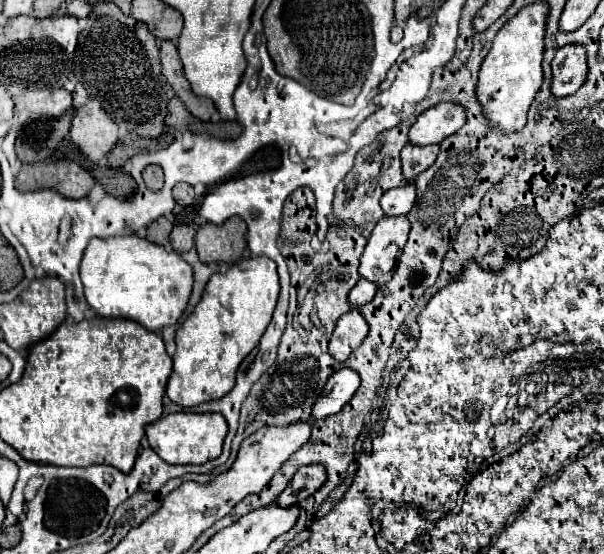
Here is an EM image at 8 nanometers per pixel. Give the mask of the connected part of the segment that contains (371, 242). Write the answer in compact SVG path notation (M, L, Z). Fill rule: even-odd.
M404 215L384 217L374 227L360 261L360 277L384 285L392 279L396 257L400 257L410 233L410 221Z

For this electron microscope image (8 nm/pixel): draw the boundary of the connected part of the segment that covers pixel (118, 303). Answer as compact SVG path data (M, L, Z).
M138 235L92 239L84 249L80 277L86 301L100 317L132 319L150 331L178 323L194 281L190 265L178 253L166 251L162 245Z

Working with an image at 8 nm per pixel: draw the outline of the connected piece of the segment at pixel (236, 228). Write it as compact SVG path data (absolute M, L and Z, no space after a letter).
M230 217L224 221L224 225L212 225L206 223L196 233L196 249L202 263L238 263L242 259L242 253L246 249L246 223L242 217Z

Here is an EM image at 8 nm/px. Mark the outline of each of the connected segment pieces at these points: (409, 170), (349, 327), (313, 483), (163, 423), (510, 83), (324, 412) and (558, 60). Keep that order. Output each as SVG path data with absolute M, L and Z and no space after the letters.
M406 145L402 149L402 173L408 181L414 181L418 173L426 171L434 161L436 155L440 151L440 145L426 145L426 147L418 147L418 145Z
M350 309L350 313L344 313L334 329L334 335L330 339L330 355L336 361L346 361L348 355L362 345L362 341L368 335L368 323L362 317L358 309Z
M306 465L294 473L292 481L280 493L276 503L282 507L290 507L294 503L300 503L306 497L314 495L324 485L324 481L326 481L326 469L322 465Z
M170 413L162 415L158 421L150 423L146 427L146 439L150 447L162 457L166 463L192 463L192 465L202 465L206 461L212 461L220 457L222 453L222 443L228 433L228 423L220 413Z
M530 3L522 7L494 37L478 79L478 101L486 109L486 117L494 131L514 133L526 125L526 113L542 85L542 55L548 3Z
M354 369L336 371L322 389L320 399L312 409L312 419L324 419L328 415L338 413L352 399L358 387L360 387L360 375Z
M564 45L552 61L552 93L556 97L576 93L588 77L586 49L582 45Z

